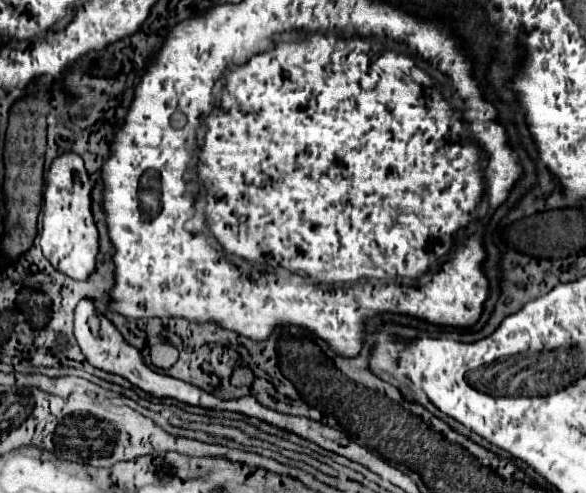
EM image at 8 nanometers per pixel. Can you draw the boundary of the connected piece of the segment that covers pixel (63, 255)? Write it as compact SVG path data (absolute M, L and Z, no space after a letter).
M75 153L57 157L49 167L43 189L43 229L39 243L49 263L71 279L87 281L87 277L95 271L99 231L91 211L91 179L87 175L83 159Z

